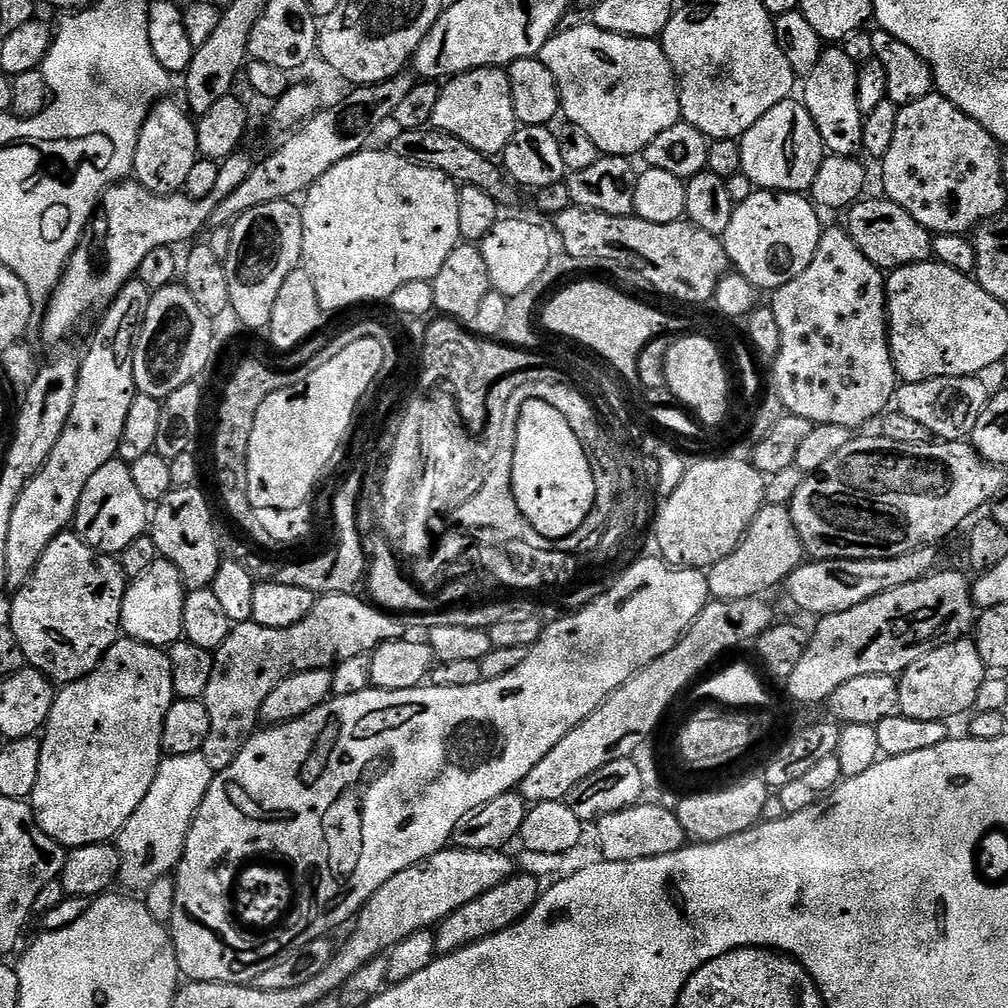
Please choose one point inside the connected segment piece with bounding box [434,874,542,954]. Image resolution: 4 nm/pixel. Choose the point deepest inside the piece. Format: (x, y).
(496, 909)

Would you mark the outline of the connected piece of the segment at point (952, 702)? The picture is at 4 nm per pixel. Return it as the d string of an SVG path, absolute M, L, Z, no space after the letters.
M952 638L927 649L905 672L899 673L899 715L919 720L947 721L948 716L971 709L975 705L978 686L986 679L986 665L975 643L968 638Z

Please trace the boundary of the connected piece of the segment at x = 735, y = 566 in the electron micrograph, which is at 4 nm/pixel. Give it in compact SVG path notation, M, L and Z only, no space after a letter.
M765 504L744 537L730 554L707 569L708 595L712 600L750 600L763 597L764 592L785 583L799 564L805 563L806 553L792 525L792 513L785 506Z

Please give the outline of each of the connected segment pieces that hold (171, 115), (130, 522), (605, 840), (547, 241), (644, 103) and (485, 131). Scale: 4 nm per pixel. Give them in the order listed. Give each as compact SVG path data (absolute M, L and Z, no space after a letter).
M163 100L148 109L148 117L144 119L138 134L132 171L136 183L146 190L159 196L174 196L183 193L186 177L194 162L201 159L201 155L193 117L183 107L180 109L178 105Z
M117 458L106 462L102 470L94 470L94 478L86 482L82 498L76 507L74 531L91 548L105 554L119 554L134 542L134 538L145 535L150 528L150 505L138 494L134 486L132 469Z
M641 802L633 808L623 808L610 812L595 821L596 840L600 843L600 852L609 864L634 862L646 858L658 858L662 854L674 854L685 847L686 837L682 822L678 822L675 811L664 809L657 802Z
M507 218L497 220L494 230L490 230L490 234L486 234L486 238L478 244L482 258L486 262L486 270L490 274L493 289L509 298L514 294L522 294L522 290L528 289L541 276L542 270L546 270L554 255L554 249L552 249L554 240L550 232L549 236L542 225L531 224L528 220L507 220Z
M591 22L567 28L550 37L546 46L542 46L538 59L553 76L560 94L563 119L581 128L594 141L594 146L598 146L601 154L635 157L635 152L636 155L643 153L644 148L662 134L662 130L670 130L670 126L681 123L678 80L663 43L652 38L607 32Z
M479 68L451 77L439 91L431 127L462 138L466 146L474 146L486 156L499 157L518 127L507 73L499 68Z

